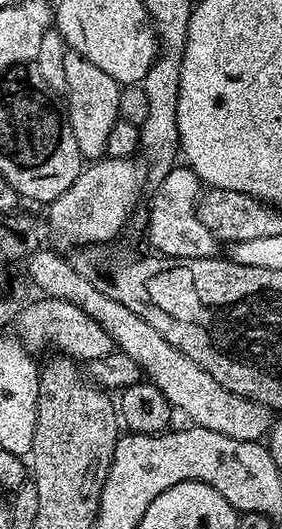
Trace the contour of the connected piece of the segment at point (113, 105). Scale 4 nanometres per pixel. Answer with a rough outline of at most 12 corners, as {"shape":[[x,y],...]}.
{"shape":[[64,54],[64,111],[83,161],[105,157],[123,89]]}

